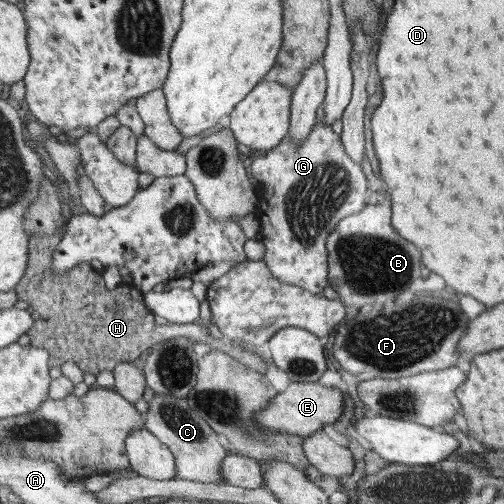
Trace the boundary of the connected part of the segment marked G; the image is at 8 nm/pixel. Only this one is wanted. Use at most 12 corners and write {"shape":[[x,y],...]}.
{"shape":[[319,122],[253,158],[263,259],[322,295],[367,178]]}

